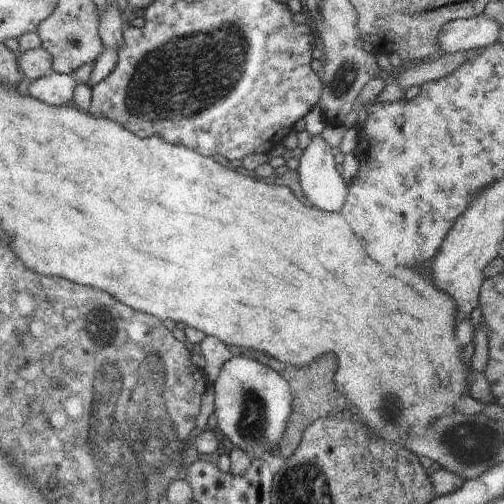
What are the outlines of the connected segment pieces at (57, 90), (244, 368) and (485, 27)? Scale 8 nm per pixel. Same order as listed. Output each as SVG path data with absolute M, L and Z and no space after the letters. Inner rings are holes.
M53 73L31 82L28 95L49 106L63 106L72 99L78 82L70 75Z
M232 356L220 370L215 384L214 415L218 427L235 448L253 460L261 458L284 436L292 411L292 394L288 382L280 374L257 360Z
M485 15L448 22L440 32L440 54L466 51L469 54L495 44L500 38L500 26Z

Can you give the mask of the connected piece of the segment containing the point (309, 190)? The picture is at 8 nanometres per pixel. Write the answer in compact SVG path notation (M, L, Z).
M321 134L313 136L310 144L304 149L304 154L300 158L300 166L297 169L300 188L322 212L338 212L348 196L348 185L344 182L341 174L336 170L339 155L331 148L331 146L324 140Z

